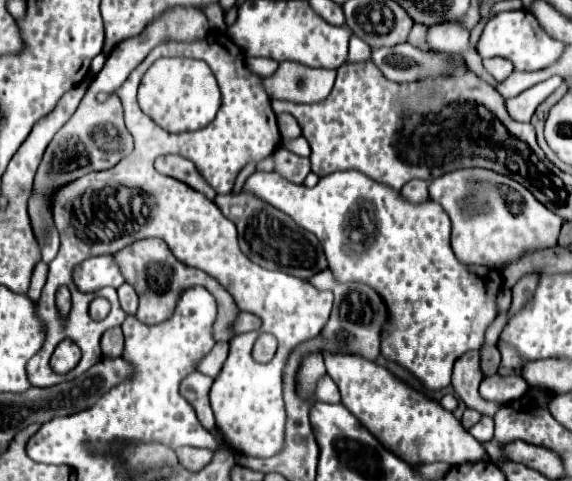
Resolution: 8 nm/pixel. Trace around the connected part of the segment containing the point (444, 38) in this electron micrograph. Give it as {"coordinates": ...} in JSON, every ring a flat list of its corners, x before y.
{"coordinates":[[440,23,440,25,434,25,434,27,428,29,428,43,430,43,430,47,434,51,460,55,476,75,488,79,490,85,496,83,494,77,490,77,482,69,482,59,470,47,470,31,464,25,460,25,460,23]]}

